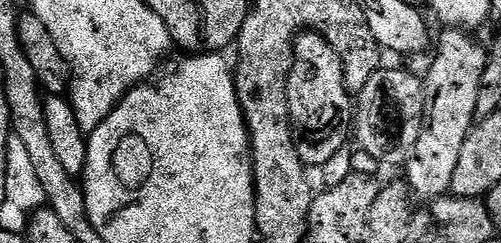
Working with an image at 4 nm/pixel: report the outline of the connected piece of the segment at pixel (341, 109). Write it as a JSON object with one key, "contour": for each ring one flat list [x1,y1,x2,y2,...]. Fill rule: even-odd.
{"contour":[[306,30,295,36,292,57,293,60,286,71,286,112,288,111,289,117,292,118,292,127,296,130,296,135,294,134,294,146,296,152,301,155,301,161,304,162,305,167,308,169,313,169,313,167,315,167,315,169,321,169,336,153,338,153,339,150,349,146,350,136,354,131,354,95,353,92,348,90,348,86,344,80,344,66,340,60,340,55,321,37,320,34,318,34,318,32]]}

